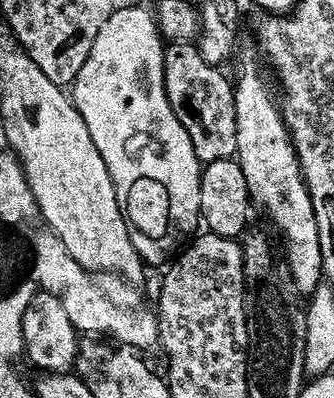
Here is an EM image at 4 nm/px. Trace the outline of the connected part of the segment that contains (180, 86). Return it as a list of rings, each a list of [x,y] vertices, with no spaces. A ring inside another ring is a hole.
[[[169,45],[165,48],[165,88],[179,125],[187,129],[187,137],[195,145],[195,153],[203,165],[233,159],[237,153],[237,92],[234,84],[225,80],[226,72],[219,67],[207,65],[195,45]]]

